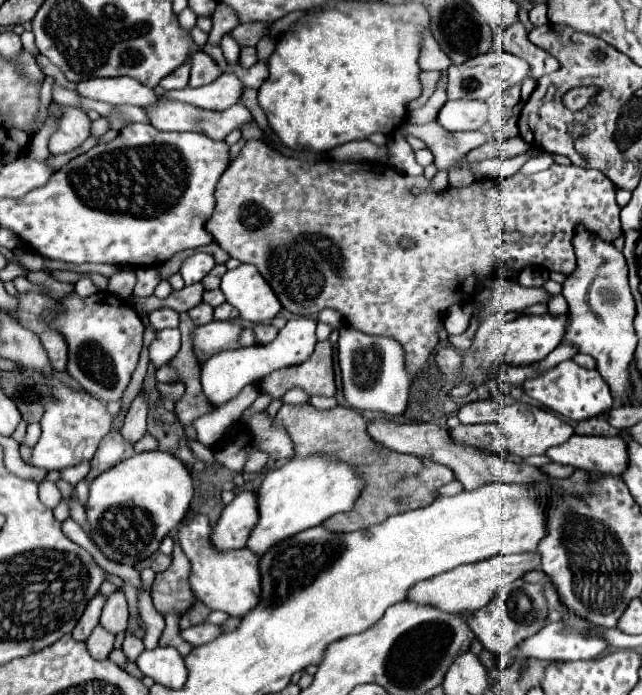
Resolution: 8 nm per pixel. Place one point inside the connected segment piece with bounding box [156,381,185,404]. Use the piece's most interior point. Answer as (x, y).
(174, 392)

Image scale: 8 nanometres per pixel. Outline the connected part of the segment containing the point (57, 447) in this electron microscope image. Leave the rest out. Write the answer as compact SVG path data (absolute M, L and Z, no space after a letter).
M53 382L53 392L55 398L45 406L45 414L41 418L41 438L35 444L33 456L29 460L31 466L45 470L61 470L91 460L101 438L111 430L113 424L113 416L109 414L107 406L91 394L71 390L61 382Z

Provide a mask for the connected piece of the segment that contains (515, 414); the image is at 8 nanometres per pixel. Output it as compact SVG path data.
M513 404L513 406L505 406L501 410L501 420L499 426L505 434L507 440L507 450L519 458L527 458L533 454L545 454L547 448L551 446L559 446L563 442L567 442L575 430L571 424L567 424L565 420L561 420L557 414L543 410L539 406L531 406L531 404Z

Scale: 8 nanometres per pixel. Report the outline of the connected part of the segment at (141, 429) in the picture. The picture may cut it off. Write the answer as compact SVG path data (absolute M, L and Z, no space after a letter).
M139 394L127 416L125 416L125 424L121 428L121 436L129 442L129 444L135 444L143 438L143 434L147 434L147 428L145 428L145 422L147 422L147 396Z

